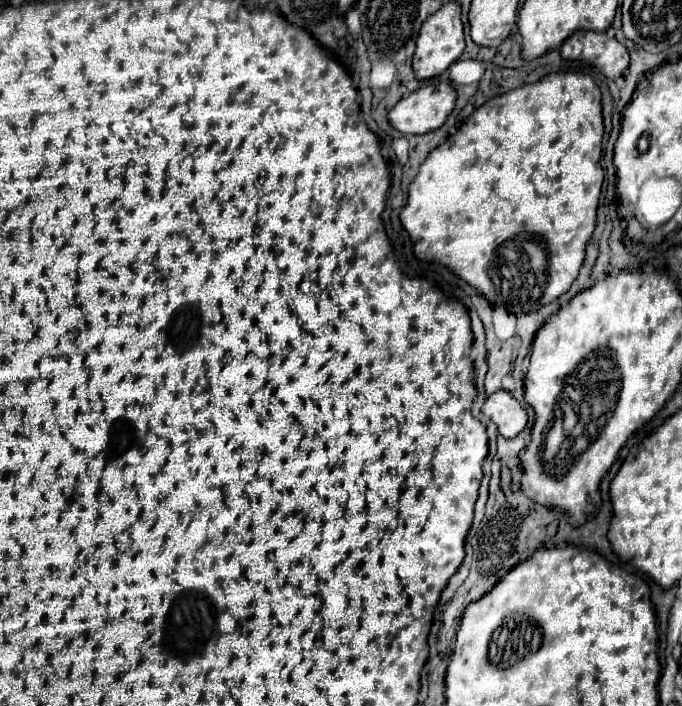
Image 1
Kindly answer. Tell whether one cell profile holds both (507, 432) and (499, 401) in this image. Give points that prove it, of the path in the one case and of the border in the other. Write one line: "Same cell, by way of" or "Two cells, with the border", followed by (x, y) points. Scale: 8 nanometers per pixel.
Same cell, by way of (507, 417)

